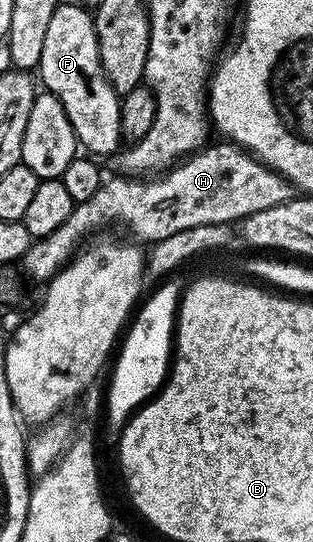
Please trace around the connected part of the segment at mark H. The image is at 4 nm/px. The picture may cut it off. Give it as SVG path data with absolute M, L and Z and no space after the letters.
M206 144L160 175L148 179L138 179L133 175L113 175L110 181L109 178L102 180L99 191L95 191L91 199L74 204L63 227L55 227L51 235L30 244L29 250L19 262L24 276L28 280L30 277L33 281L48 283L78 252L82 244L81 237L112 221L122 225L130 233L130 238L141 243L156 243L191 227L240 223L246 217L255 215L255 211L267 211L267 207L279 207L293 200L295 186L282 173L276 173L240 145L213 144Z

